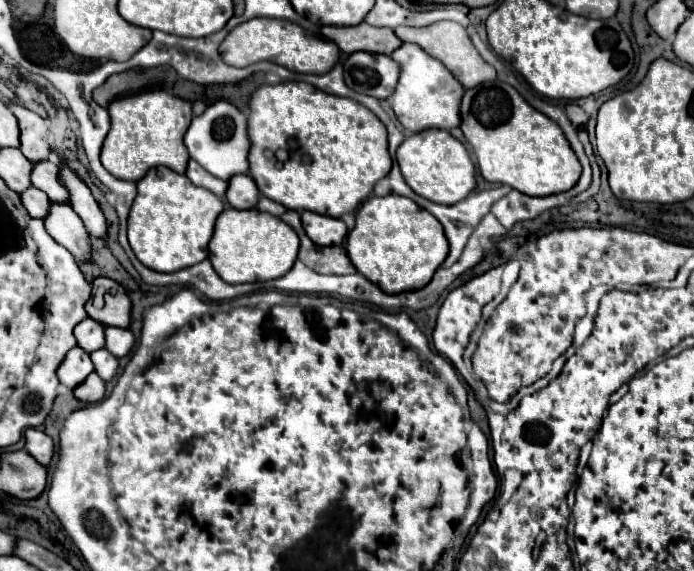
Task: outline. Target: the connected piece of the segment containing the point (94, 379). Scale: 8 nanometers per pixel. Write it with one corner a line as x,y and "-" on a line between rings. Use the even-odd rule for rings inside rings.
90,373
86,377
86,381
74,389
74,397
84,401
84,403
96,403
104,397
104,391
106,391
104,381
96,373

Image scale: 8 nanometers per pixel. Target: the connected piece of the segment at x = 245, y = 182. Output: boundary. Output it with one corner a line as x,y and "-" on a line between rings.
234,175
228,183
226,199
234,209
254,209
260,199
260,191
250,175

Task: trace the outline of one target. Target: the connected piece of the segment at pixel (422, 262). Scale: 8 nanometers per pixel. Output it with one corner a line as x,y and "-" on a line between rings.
400,195
368,197
356,215
356,227
346,237
352,265
384,293
416,291
424,287
448,255
448,241
440,223
412,199

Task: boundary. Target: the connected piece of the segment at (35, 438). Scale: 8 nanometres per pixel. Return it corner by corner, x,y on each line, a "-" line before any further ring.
28,429
26,431
26,451
40,463
40,465
48,465
54,453
54,443
52,439
38,431
38,429

